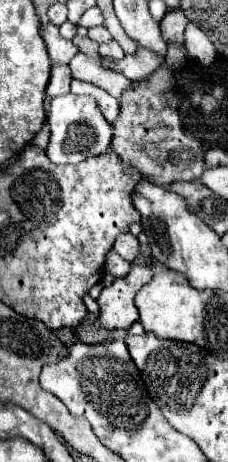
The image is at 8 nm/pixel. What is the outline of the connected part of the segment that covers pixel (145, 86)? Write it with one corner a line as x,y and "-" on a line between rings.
168,66
158,68
148,80
132,82
132,88
120,96
120,114
114,120
114,138
110,150
136,168
146,180
156,186
168,188
176,180
194,182
204,172
204,148
182,130
178,110
168,104
168,92
172,90
172,72

